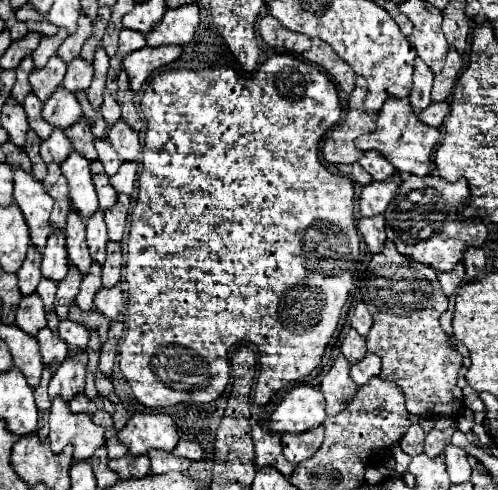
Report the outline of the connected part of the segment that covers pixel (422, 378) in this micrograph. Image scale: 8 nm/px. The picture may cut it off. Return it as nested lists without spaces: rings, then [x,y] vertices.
[[[386,240],[384,250],[372,256],[366,276],[360,280],[360,294],[374,318],[366,340],[368,352],[382,358],[380,376],[396,382],[404,390],[410,414],[422,418],[450,416],[456,420],[464,408],[462,396],[454,396],[462,356],[450,348],[450,340],[440,328],[440,314],[448,308],[448,298],[440,288],[438,272],[408,260]]]

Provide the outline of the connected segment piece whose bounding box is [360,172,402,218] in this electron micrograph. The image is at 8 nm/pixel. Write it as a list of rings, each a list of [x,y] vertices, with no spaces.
[[[396,172],[396,176],[388,178],[386,182],[372,182],[368,186],[362,188],[360,194],[360,216],[376,216],[382,214],[386,210],[386,206],[390,204],[390,200],[396,194],[396,188],[400,186],[402,176],[400,172]]]

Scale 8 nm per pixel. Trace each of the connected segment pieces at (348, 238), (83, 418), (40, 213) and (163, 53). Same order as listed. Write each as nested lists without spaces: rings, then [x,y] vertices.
[[[274,54],[258,68],[258,72],[248,76],[238,74],[230,66],[204,70],[178,68],[160,72],[152,78],[142,94],[142,114],[148,122],[148,130],[144,140],[142,174],[138,180],[138,198],[128,234],[128,322],[120,340],[120,370],[132,386],[136,400],[148,408],[166,408],[180,402],[212,402],[230,382],[230,344],[252,342],[260,350],[260,372],[254,389],[254,401],[264,406],[285,384],[301,381],[320,364],[324,348],[338,326],[344,302],[348,300],[354,268],[358,264],[360,236],[354,220],[354,182],[348,176],[332,174],[318,158],[324,134],[332,130],[342,116],[338,90],[334,82],[318,70],[318,66],[292,54]]]
[[[56,396],[50,408],[48,442],[54,452],[62,452],[66,444],[74,444],[74,460],[92,458],[94,450],[104,444],[104,428],[92,422],[90,414],[74,414],[64,398]]]
[[[18,166],[14,170],[14,202],[20,206],[26,218],[32,244],[44,248],[48,236],[52,234],[50,210],[54,202],[52,196],[48,196],[44,184]]]
[[[144,46],[144,48],[124,56],[122,66],[128,72],[132,90],[140,90],[154,70],[170,64],[180,54],[182,54],[182,46],[160,46],[160,48]]]

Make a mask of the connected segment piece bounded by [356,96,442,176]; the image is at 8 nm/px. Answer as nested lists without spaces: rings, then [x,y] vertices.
[[[390,96],[390,100],[384,102],[382,110],[378,112],[376,124],[378,124],[378,128],[374,132],[356,138],[356,146],[360,150],[380,150],[388,158],[388,162],[400,172],[408,172],[408,174],[416,174],[416,176],[426,176],[430,172],[432,154],[442,136],[440,128],[428,126],[422,120],[418,120],[410,102],[396,98],[396,96]]]

